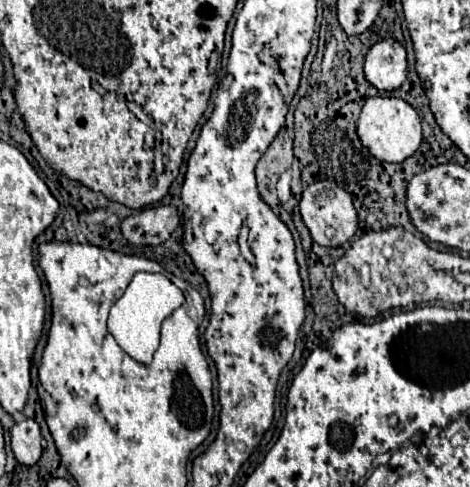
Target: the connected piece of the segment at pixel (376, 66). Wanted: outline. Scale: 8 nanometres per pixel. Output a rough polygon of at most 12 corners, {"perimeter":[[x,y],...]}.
{"perimeter":[[383,39],[365,55],[365,79],[395,91],[407,79],[401,43]]}

